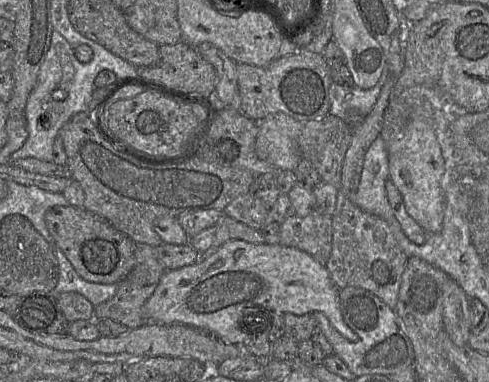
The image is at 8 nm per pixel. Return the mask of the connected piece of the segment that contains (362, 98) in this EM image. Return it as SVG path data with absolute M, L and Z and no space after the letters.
M386 61L385 71L383 72L378 83L371 89L360 89L356 86L354 87L341 86L332 81L329 88L329 98L330 98L329 114L334 115L340 119L345 119L345 115L348 109L357 109L362 114L362 116L367 116L373 109L379 97L381 88L387 82L388 78L389 78L389 72L387 70L387 61Z

